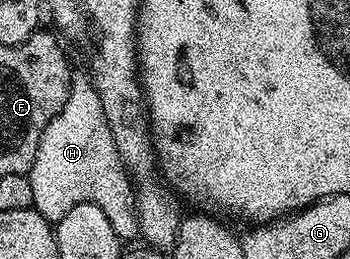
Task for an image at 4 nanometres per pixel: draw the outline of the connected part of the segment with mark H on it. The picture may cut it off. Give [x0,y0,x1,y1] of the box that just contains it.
[27,74,139,240]

